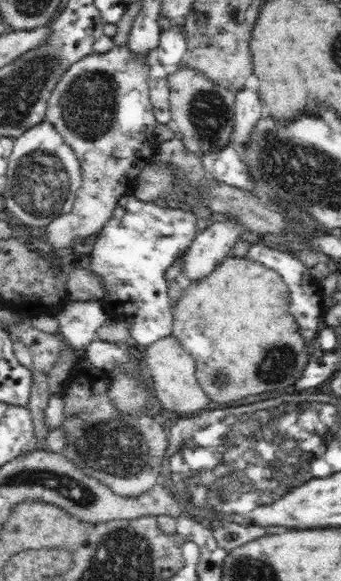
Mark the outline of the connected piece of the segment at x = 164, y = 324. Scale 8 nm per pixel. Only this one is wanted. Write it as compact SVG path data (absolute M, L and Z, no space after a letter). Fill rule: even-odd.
M135 196L127 197L116 204L115 211L112 212L113 219L107 221L105 229L101 229L101 235L95 243L95 251L93 251L93 269L97 273L101 273L107 283L109 283L109 299L111 301L119 301L121 305L113 305L113 307L119 307L119 319L125 319L125 321L133 321L133 339L137 343L143 343L143 345L151 345L153 341L157 342L159 339L171 336L174 309L171 309L171 301L167 297L167 283L165 283L165 271L177 261L182 258L188 247L193 243L195 237L200 232L197 228L198 212L189 213L189 219L185 219L185 210L183 211L159 211L161 207L155 207L151 205L151 202L141 203L141 200L137 201ZM125 209L131 213L131 215L141 215L141 225L125 225ZM127 303L131 305L137 305L137 315L125 315L125 313L131 313L127 311Z

